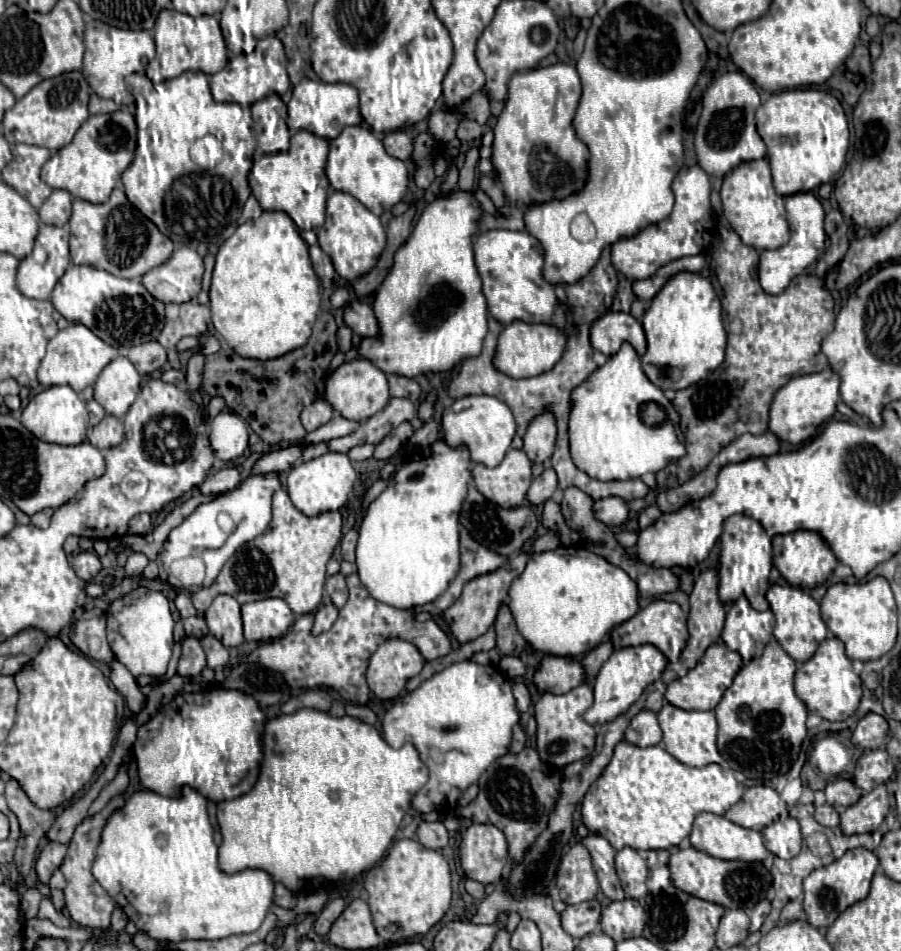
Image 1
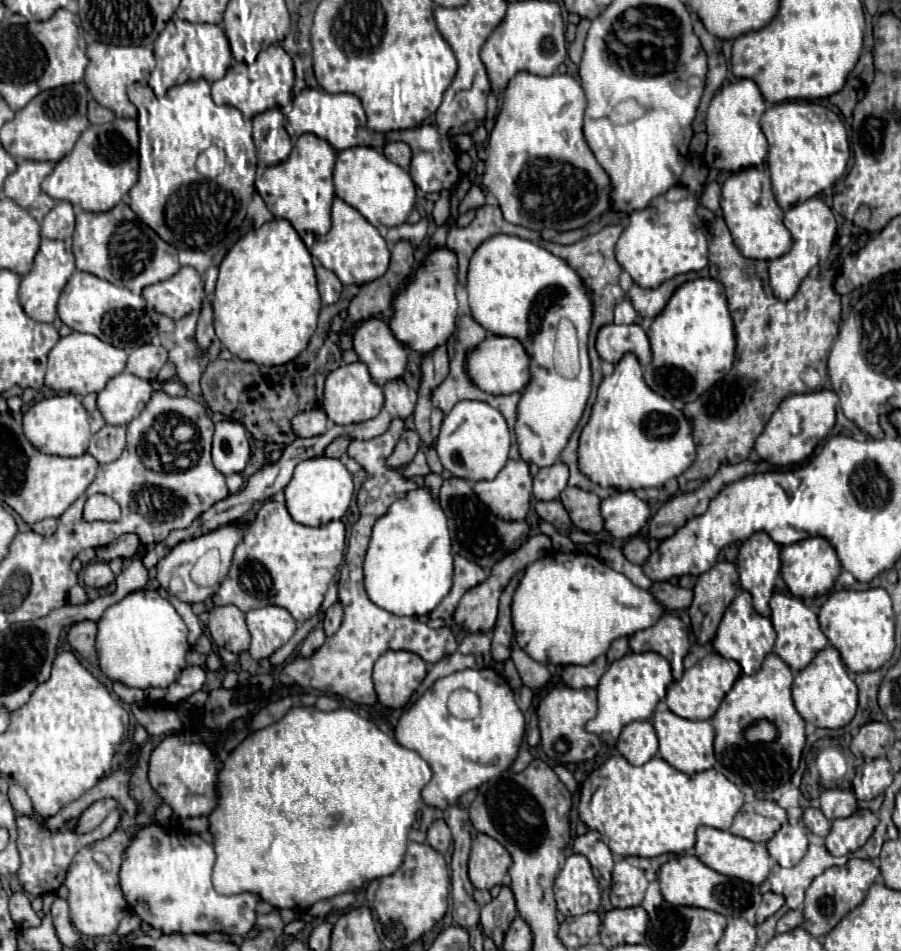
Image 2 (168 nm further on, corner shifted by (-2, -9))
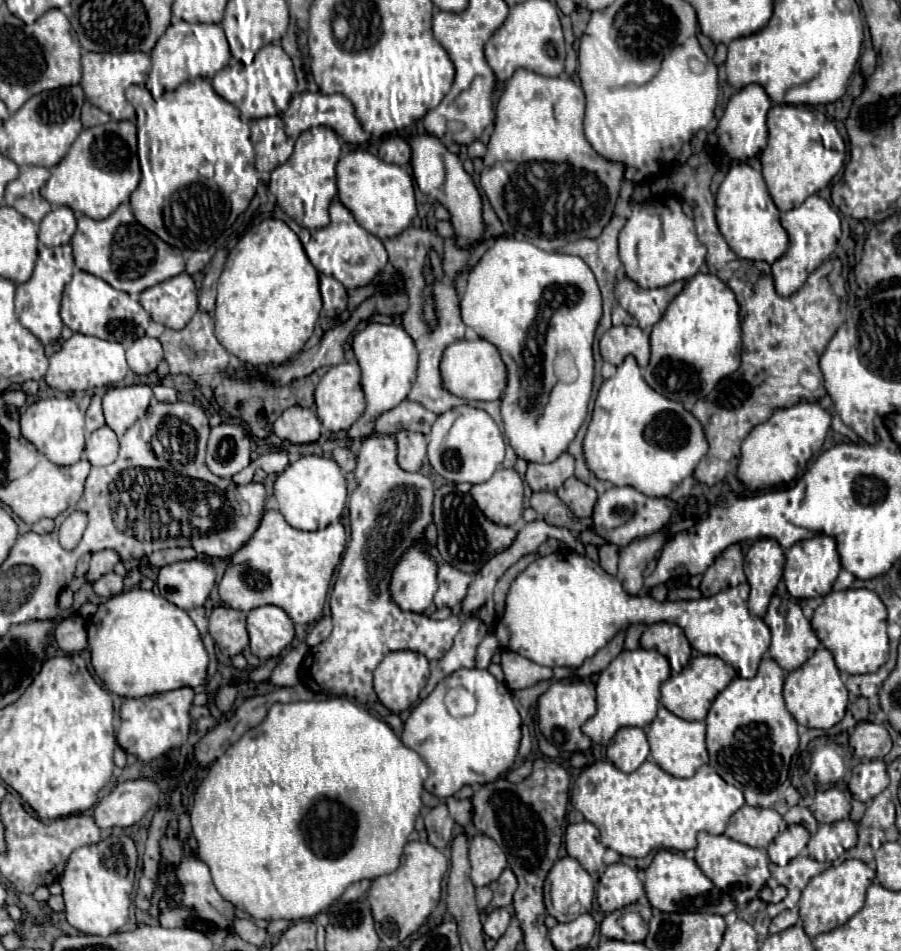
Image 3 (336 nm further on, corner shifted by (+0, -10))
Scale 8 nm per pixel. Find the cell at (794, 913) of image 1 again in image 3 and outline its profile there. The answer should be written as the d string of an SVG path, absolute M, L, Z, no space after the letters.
M793 908L793 910L783 910L781 914L777 914L777 916L771 920L771 924L769 924L769 934L783 932L785 928L797 924L797 920L799 920L799 912L797 912L797 908Z

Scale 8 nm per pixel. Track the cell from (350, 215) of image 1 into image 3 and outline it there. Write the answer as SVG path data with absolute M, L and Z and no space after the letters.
M339 198L333 200L331 208L329 208L329 214L331 214L331 224L325 226L325 228L319 228L311 234L311 240L309 244L305 246L305 252L309 248L309 260L311 264L325 276L333 276L337 278L345 288L361 288L361 286L367 286L379 270L385 268L387 264L387 252L385 252L385 246L383 242L369 234L365 228L361 228L353 214L341 204Z

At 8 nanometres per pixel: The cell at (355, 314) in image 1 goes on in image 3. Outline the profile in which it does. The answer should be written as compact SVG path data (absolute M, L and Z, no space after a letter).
M369 324L365 330L355 334L351 346L361 366L361 388L363 388L367 406L363 416L347 430L347 436L351 440L361 440L373 432L375 420L383 412L399 406L407 398L417 374L417 348L413 338L401 326L395 326L395 324L391 326Z

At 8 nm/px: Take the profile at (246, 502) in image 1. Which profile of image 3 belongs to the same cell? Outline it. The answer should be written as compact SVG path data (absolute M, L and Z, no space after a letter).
M199 558L191 562L175 562L159 570L161 596L185 610L203 606L213 584L213 566Z

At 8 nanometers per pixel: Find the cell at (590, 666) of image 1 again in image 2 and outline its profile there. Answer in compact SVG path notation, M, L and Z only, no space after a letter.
M623 637L623 639L617 639L615 643L611 643L611 647L609 647L609 651L607 651L607 663L613 663L613 661L617 661L617 659L619 659L619 657L623 657L627 651L629 651L627 637Z

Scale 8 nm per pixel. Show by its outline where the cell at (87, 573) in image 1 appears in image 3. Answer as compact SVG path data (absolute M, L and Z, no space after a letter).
M109 572L105 576L101 576L101 580L97 580L93 584L93 590L97 596L103 596L103 598L111 598L111 596L117 596L123 592L123 578L117 576L115 572Z

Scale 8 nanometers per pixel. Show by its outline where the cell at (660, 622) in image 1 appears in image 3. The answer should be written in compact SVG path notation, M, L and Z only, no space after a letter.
M651 624L641 636L641 648L655 648L667 656L673 673L679 673L691 658L691 646L677 624Z

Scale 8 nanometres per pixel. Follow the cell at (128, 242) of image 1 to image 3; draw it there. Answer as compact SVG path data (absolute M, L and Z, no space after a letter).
M121 204L105 220L91 220L87 216L81 216L77 220L77 232L71 240L71 246L77 268L105 280L115 290L127 292L135 300L145 288L173 278L185 270L185 258L181 256L181 252L177 256L175 248L141 226L135 220L129 204Z

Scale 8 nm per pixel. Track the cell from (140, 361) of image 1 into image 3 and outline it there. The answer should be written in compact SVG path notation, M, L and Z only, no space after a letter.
M137 338L127 348L127 364L135 374L151 374L163 360L163 348L157 338Z

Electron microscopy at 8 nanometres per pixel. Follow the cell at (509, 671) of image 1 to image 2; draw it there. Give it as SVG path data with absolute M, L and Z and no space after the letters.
M513 649L511 653L511 659L523 679L523 685L529 687L529 689L539 689L543 687L551 675L547 675L547 667L543 663L537 663L533 661L525 651L521 649Z

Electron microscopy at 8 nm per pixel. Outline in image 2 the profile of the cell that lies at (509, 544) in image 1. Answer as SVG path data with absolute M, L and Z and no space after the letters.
M459 477L445 479L439 491L439 499L451 523L453 551L463 555L465 559L479 563L487 571L491 571L499 559L503 559L511 551L517 551L529 539L529 525L525 521L503 521L495 517L485 507L485 503L473 493L473 489L465 479L459 479Z

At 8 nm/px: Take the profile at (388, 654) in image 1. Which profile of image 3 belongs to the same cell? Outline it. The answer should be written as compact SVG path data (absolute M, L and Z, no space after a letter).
M391 652L375 670L379 702L399 714L417 702L429 678L429 660L417 652Z

